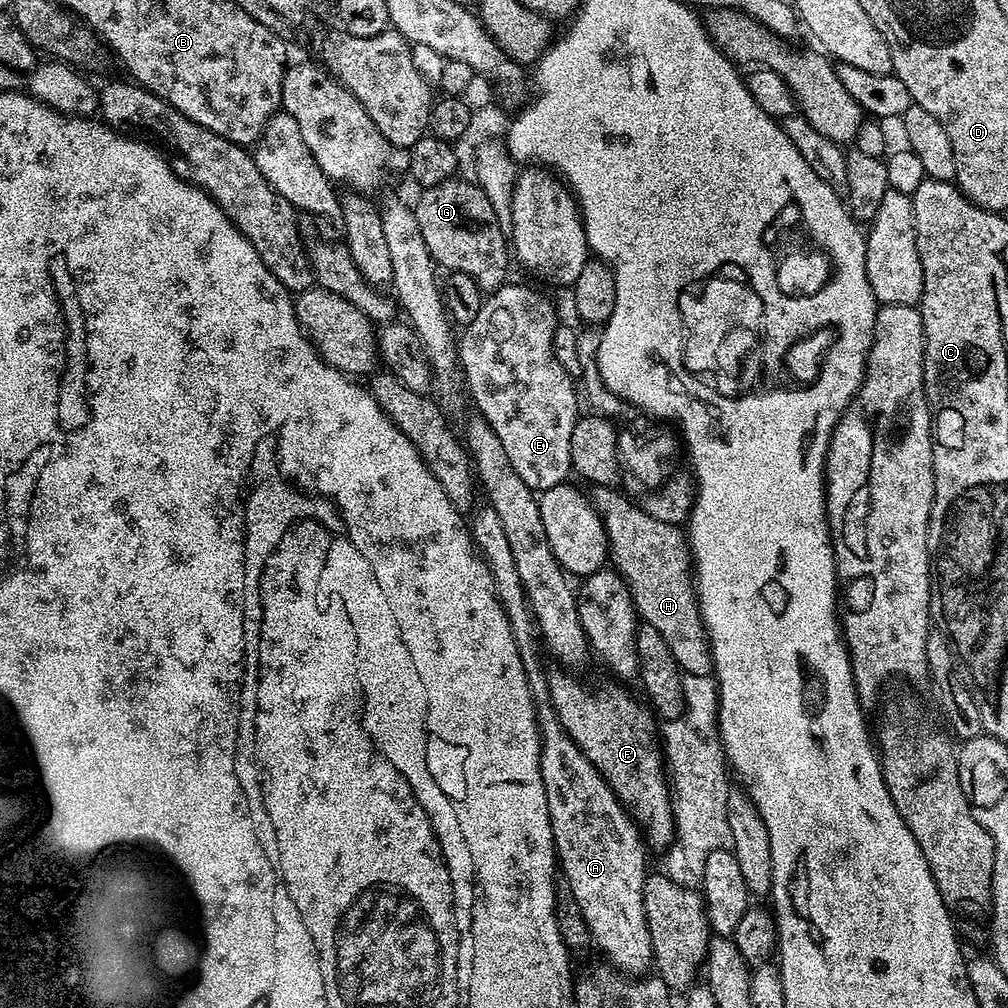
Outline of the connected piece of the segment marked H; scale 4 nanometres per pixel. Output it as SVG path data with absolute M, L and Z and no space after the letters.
M594 484L587 489L586 495L595 506L596 513L604 519L610 560L630 590L636 615L662 634L681 673L707 676L712 672L712 648L708 645L708 632L696 600L688 537L677 525L651 517L637 501L635 504L627 500L616 490L607 484Z

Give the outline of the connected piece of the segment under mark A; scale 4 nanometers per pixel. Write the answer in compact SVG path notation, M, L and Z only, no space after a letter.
M523 664L526 678L530 686L532 702L536 710L536 727L540 729L540 770L542 786L546 790L548 809L550 810L550 826L552 839L556 843L558 868L563 880L574 892L578 906L581 907L582 918L591 932L595 947L600 947L608 957L607 963L618 972L633 978L640 978L653 967L652 943L650 930L646 926L646 916L642 906L642 890L644 889L644 848L645 841L638 831L637 825L630 819L625 805L616 799L612 787L601 776L600 771L592 765L578 750L578 746L566 734L562 722L556 717L552 708L552 699L548 693L546 668L541 664Z

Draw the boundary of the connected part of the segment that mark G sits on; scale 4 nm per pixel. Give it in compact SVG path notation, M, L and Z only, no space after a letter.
M460 179L443 180L419 193L420 201L414 204L418 227L441 269L468 274L484 294L495 292L509 279L506 233L500 229L494 209L479 185L471 179Z

